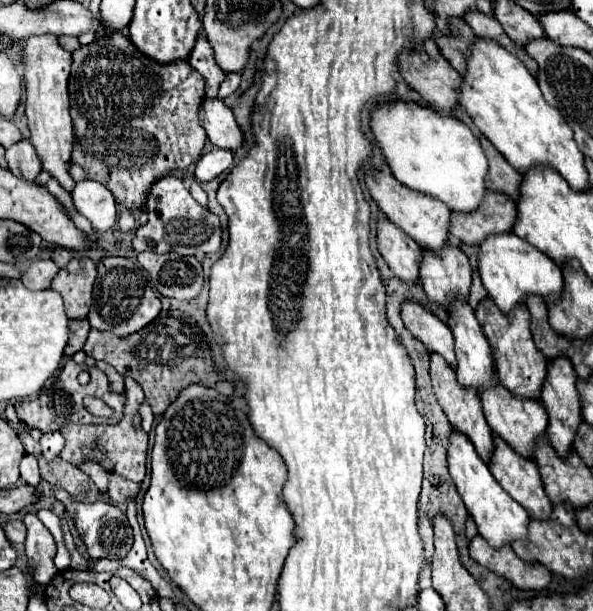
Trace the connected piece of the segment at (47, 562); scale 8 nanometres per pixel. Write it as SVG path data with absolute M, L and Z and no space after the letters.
M24 514L22 522L28 528L28 538L24 542L26 556L32 562L32 580L38 584L48 584L54 574L58 572L54 566L54 554L56 554L56 542L48 528L38 520L36 514Z

